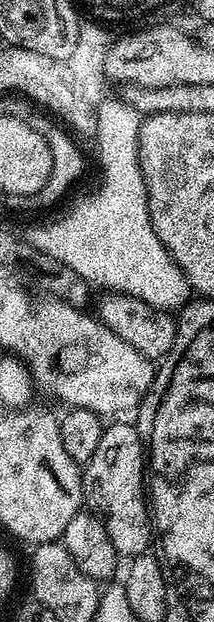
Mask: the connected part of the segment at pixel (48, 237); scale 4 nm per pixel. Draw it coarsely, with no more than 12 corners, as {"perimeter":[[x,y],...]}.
{"perimeter":[[94,114],[98,190],[24,240],[91,287],[181,310],[192,290],[150,222],[143,114]]}

